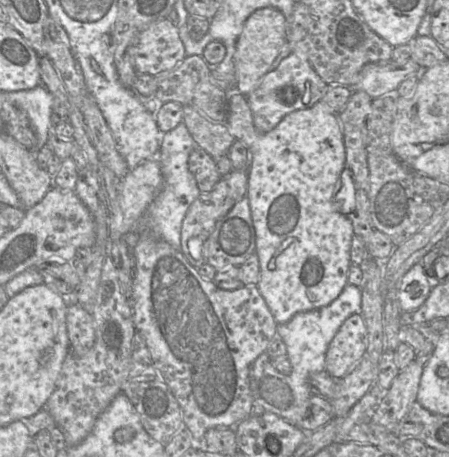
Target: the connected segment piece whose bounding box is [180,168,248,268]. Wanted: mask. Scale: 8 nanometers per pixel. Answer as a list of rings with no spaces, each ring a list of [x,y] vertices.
[[[248,168],[232,170],[229,174],[221,177],[211,191],[203,193],[200,192],[200,195],[190,205],[182,223],[180,250],[188,262],[194,267],[200,267],[206,263],[206,260],[205,256],[193,257],[190,255],[188,248],[189,240],[196,237],[204,243],[214,230],[217,221],[224,217],[239,200],[241,200],[244,196],[247,196],[247,187]]]

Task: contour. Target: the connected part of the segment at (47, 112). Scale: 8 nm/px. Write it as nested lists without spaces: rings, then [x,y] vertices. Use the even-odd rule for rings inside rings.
[[[42,83],[30,90],[4,93],[7,99],[28,117],[37,140],[36,147],[29,151],[36,155],[47,143],[48,132],[52,127],[50,116],[56,103],[55,98]]]

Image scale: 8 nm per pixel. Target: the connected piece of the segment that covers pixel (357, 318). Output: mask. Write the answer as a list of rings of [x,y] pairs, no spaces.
[[[353,314],[341,325],[326,352],[325,371],[334,379],[346,376],[367,351],[368,330],[362,314]]]

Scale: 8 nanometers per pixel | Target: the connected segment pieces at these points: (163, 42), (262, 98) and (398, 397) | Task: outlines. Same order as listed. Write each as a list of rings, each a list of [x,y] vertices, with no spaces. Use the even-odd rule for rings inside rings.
[[[163,18],[151,23],[136,36],[129,56],[137,73],[155,76],[174,69],[186,54],[175,23]]]
[[[291,52],[277,68],[270,70],[247,96],[255,128],[261,133],[271,131],[288,113],[310,108],[322,100],[328,87],[304,58]]]
[[[415,360],[401,370],[391,387],[371,415],[371,422],[392,430],[407,415],[411,405],[417,401],[418,389],[424,367]]]

